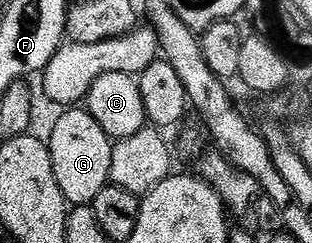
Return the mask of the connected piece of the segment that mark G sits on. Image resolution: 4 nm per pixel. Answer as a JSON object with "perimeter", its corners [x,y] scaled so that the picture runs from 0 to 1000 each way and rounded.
{"perimeter":[[[231,440],[167,514],[167,551],[147,564],[147,593],[173,671],[173,737],[199,770],[199,802],[221,848],[292,844],[295,827],[353,753],[353,654],[362,568],[282,465],[279,444]]]}

